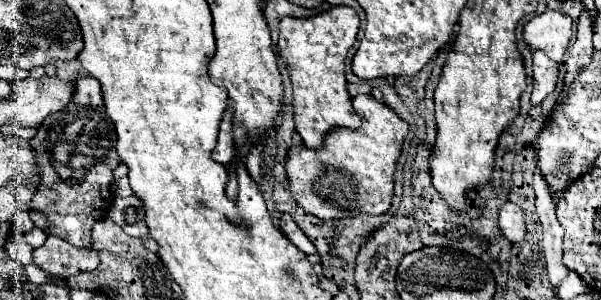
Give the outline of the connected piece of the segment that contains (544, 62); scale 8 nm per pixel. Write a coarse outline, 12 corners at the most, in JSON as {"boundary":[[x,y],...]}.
{"boundary":[[534,50],[534,90],[540,104],[556,88],[558,64]]}

